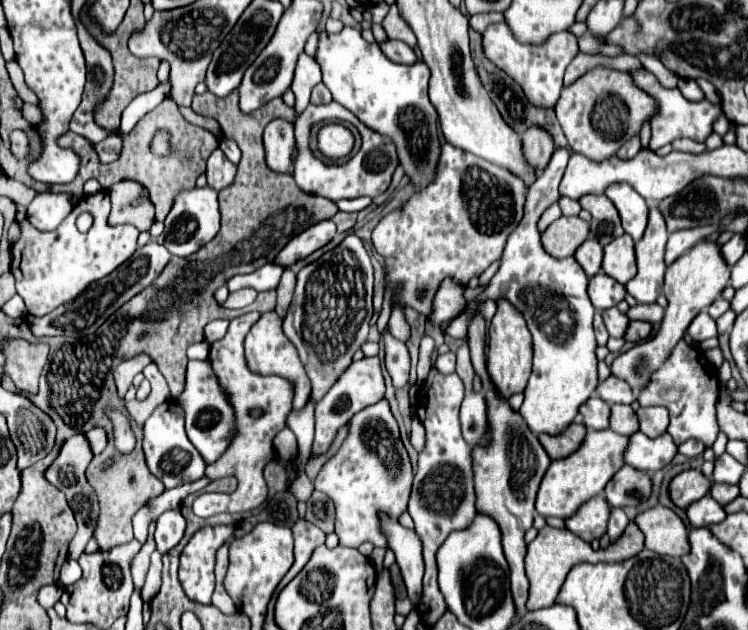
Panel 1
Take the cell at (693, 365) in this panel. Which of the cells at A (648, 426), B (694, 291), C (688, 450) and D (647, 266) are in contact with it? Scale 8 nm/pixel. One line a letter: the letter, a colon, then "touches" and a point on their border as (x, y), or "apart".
A: touches (667, 411)
B: touches (659, 368)
C: touches (695, 439)
D: apart

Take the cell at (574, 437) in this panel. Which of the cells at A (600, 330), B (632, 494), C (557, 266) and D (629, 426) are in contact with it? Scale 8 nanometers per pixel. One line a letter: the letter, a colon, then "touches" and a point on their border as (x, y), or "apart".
A: apart
B: apart
C: touches (561, 432)
D: apart

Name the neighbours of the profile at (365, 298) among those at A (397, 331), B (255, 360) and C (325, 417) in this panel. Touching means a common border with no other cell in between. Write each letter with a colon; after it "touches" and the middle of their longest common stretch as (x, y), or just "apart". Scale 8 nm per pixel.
A: apart
B: touches (298, 356)
C: touches (334, 383)

